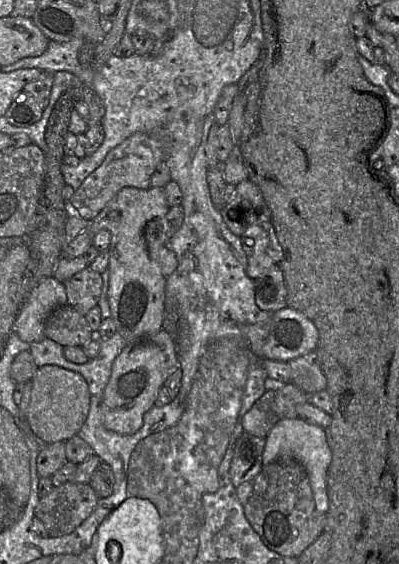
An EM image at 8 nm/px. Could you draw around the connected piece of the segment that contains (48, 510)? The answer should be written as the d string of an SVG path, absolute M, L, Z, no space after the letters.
M66 482L53 486L51 491L39 499L34 515L43 523L49 537L61 537L72 533L93 512L99 497L89 484Z

